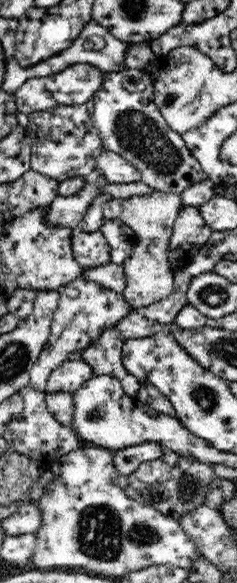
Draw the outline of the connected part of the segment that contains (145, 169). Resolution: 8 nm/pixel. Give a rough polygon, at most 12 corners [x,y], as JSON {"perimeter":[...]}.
{"perimeter":[[145,70],[104,73],[89,112],[153,191],[206,178]]}

